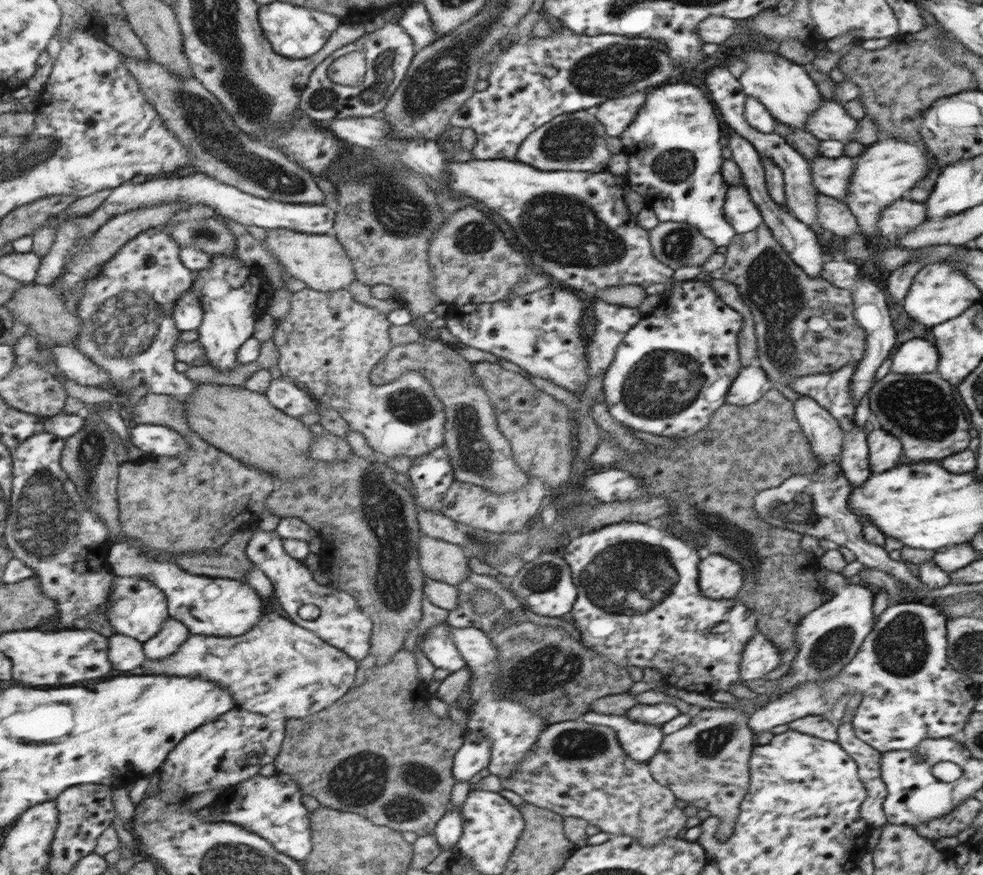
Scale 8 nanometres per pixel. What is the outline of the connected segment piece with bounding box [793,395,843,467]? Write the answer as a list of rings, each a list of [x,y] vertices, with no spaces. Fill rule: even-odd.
[[[793,395],[795,418],[802,426],[803,434],[814,446],[814,454],[819,457],[820,467],[839,458],[842,452],[842,429],[838,422],[812,398]]]

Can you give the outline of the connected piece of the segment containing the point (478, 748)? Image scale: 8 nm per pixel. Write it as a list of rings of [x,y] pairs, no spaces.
[[[467,733],[466,740],[459,747],[452,760],[455,782],[466,782],[490,761],[490,740],[479,733]]]

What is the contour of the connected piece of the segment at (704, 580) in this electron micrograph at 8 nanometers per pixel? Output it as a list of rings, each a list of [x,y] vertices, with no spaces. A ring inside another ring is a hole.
[[[702,554],[698,589],[705,598],[734,598],[743,585],[743,567],[721,554]]]

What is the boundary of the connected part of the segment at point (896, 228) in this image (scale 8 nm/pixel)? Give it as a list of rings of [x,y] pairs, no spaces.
[[[898,198],[879,213],[878,234],[897,245],[901,236],[923,221],[927,221],[924,203]]]

